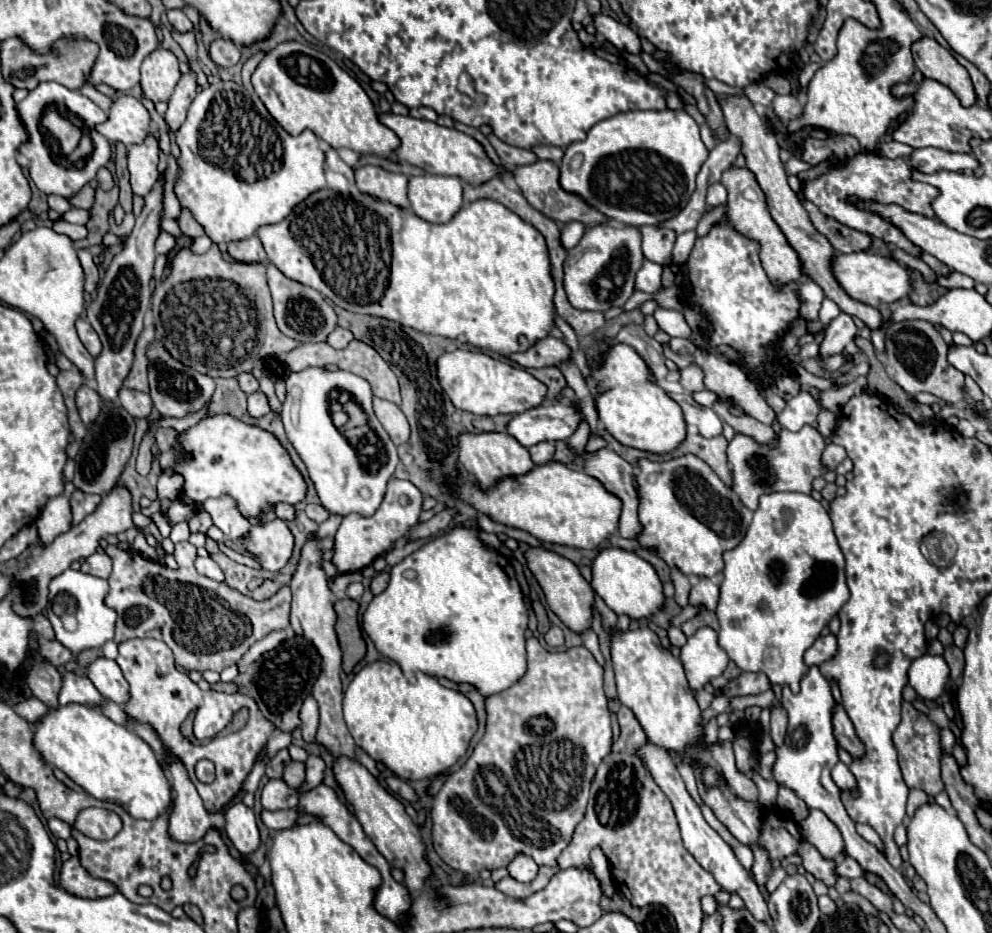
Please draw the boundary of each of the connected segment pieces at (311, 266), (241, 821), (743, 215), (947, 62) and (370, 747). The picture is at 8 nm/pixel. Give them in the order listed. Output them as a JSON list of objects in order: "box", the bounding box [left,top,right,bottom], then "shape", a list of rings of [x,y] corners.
[{"box":[257,189,555,355],"shape":[[[319,189],[319,191],[311,193],[305,201],[301,201],[281,223],[261,227],[257,231],[257,235],[267,251],[267,259],[273,265],[277,265],[277,269],[281,269],[281,273],[285,273],[285,277],[317,289],[321,295],[331,299],[335,305],[339,305],[347,311],[353,311],[353,313],[363,313],[363,315],[373,315],[373,317],[397,321],[397,323],[413,327],[421,333],[433,333],[433,335],[457,339],[457,341],[469,343],[473,347],[487,347],[499,355],[509,355],[515,351],[529,349],[535,341],[539,341],[541,337],[547,337],[553,327],[555,285],[551,279],[551,265],[549,265],[549,253],[547,253],[545,239],[541,233],[537,233],[537,229],[533,229],[533,225],[521,221],[521,217],[517,217],[511,209],[505,209],[505,205],[501,205],[497,201],[473,201],[469,205],[463,205],[461,211],[457,211],[449,223],[429,223],[429,221],[421,219],[419,215],[415,215],[411,209],[397,207],[393,203],[381,201],[371,195],[361,195],[361,203],[357,203],[353,197],[341,195],[333,189]]]},{"box":[225,803,261,857],"shape":[[[235,803],[225,809],[225,819],[227,819],[225,831],[227,831],[227,837],[231,839],[233,847],[245,857],[251,855],[261,843],[253,811],[249,807],[245,807],[243,803]]]},{"box":[723,167,801,285],"shape":[[[729,167],[723,173],[723,185],[727,187],[727,193],[729,193],[729,201],[727,201],[729,203],[729,209],[727,209],[729,225],[733,225],[737,231],[747,235],[749,239],[759,241],[759,245],[761,245],[761,263],[763,263],[769,279],[773,283],[777,283],[777,285],[785,285],[789,281],[799,281],[801,279],[799,257],[791,249],[791,245],[785,241],[785,235],[781,233],[781,229],[777,229],[777,223],[769,217],[765,195],[761,193],[761,187],[757,185],[757,181],[753,181],[753,173],[749,173],[749,169]]]},{"box":[911,37,975,105],"shape":[[[921,37],[911,47],[915,67],[929,79],[935,79],[943,85],[947,85],[961,105],[973,105],[975,103],[975,91],[973,83],[969,79],[969,73],[965,67],[961,67],[955,57],[941,47],[933,37]]]},{"box":[343,661,477,781],"shape":[[[393,661],[369,663],[355,675],[343,697],[343,715],[357,747],[361,747],[371,759],[387,765],[387,769],[405,781],[435,777],[441,771],[451,769],[467,753],[469,741],[477,731],[477,713],[463,693],[445,689],[437,679],[425,673],[419,673],[411,683]]]}]

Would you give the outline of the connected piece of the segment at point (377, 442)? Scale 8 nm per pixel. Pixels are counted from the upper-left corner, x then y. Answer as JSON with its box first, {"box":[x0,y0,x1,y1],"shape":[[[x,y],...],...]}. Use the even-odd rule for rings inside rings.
{"box":[283,367,399,515],"shape":[[[307,367],[297,373],[289,373],[285,377],[287,385],[287,399],[283,403],[283,425],[287,431],[287,439],[297,449],[299,457],[309,469],[309,477],[315,483],[317,495],[323,503],[323,507],[329,513],[337,515],[349,515],[349,513],[361,513],[361,515],[373,515],[377,507],[381,505],[381,499],[385,495],[387,479],[393,475],[399,457],[397,447],[375,417],[373,411],[373,391],[371,385],[349,371],[327,371],[323,367]],[[331,389],[345,389],[349,391],[355,401],[361,405],[361,409],[369,415],[369,427],[375,433],[375,437],[363,439],[363,445],[357,447],[349,443],[341,431],[331,423],[329,413],[329,391]]]}

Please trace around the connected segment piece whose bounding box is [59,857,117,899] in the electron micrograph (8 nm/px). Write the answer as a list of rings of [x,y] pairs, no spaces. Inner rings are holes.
[[[71,857],[69,861],[63,863],[59,885],[77,897],[89,897],[89,899],[117,893],[117,887],[111,881],[89,875],[89,871],[83,869],[83,865],[79,863],[79,857]]]

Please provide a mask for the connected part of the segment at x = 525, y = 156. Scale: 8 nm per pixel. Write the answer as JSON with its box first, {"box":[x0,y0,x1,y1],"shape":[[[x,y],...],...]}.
{"box":[487,133,537,169],"shape":[[[493,133],[487,137],[493,145],[493,149],[497,151],[501,163],[507,167],[507,169],[513,169],[517,165],[527,165],[527,163],[533,163],[537,161],[535,153],[531,153],[529,149],[519,149],[519,147],[513,147],[513,145],[507,145],[503,143],[499,137],[495,137]]]}

